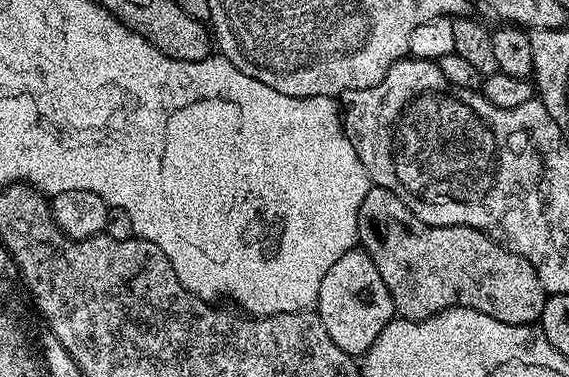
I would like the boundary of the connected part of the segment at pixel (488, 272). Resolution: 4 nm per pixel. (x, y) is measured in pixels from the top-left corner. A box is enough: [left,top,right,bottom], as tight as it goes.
[358,187,549,324]

